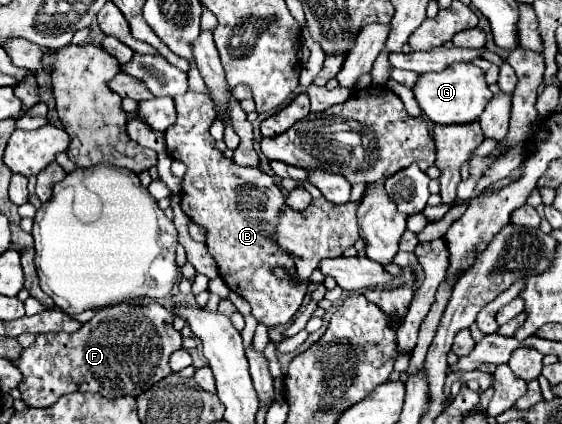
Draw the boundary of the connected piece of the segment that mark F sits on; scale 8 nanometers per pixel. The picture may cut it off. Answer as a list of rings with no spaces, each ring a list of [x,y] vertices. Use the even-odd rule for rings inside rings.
[[[148,302],[148,304],[116,304],[116,306],[108,306],[108,308],[104,308],[104,310],[98,310],[96,312],[96,316],[90,320],[90,322],[86,322],[86,324],[82,324],[82,328],[78,330],[78,332],[74,332],[74,334],[66,334],[66,332],[62,332],[62,334],[38,334],[36,336],[36,342],[30,346],[30,348],[26,348],[24,350],[24,354],[20,356],[20,360],[18,360],[18,370],[24,374],[24,382],[20,384],[20,394],[22,394],[22,400],[26,402],[26,406],[30,406],[30,408],[46,408],[46,406],[52,406],[54,402],[56,402],[56,398],[60,398],[60,396],[64,396],[64,394],[70,394],[70,392],[100,392],[104,398],[120,398],[120,396],[140,396],[144,390],[148,390],[154,382],[158,382],[158,380],[162,380],[162,378],[166,378],[168,374],[172,374],[172,370],[170,370],[170,366],[168,366],[168,358],[170,358],[170,354],[176,350],[176,348],[180,348],[182,346],[182,336],[180,336],[180,332],[176,332],[174,328],[172,328],[172,320],[174,320],[174,314],[170,312],[170,310],[166,310],[164,306],[160,306],[160,304],[156,304],[156,302]]]

